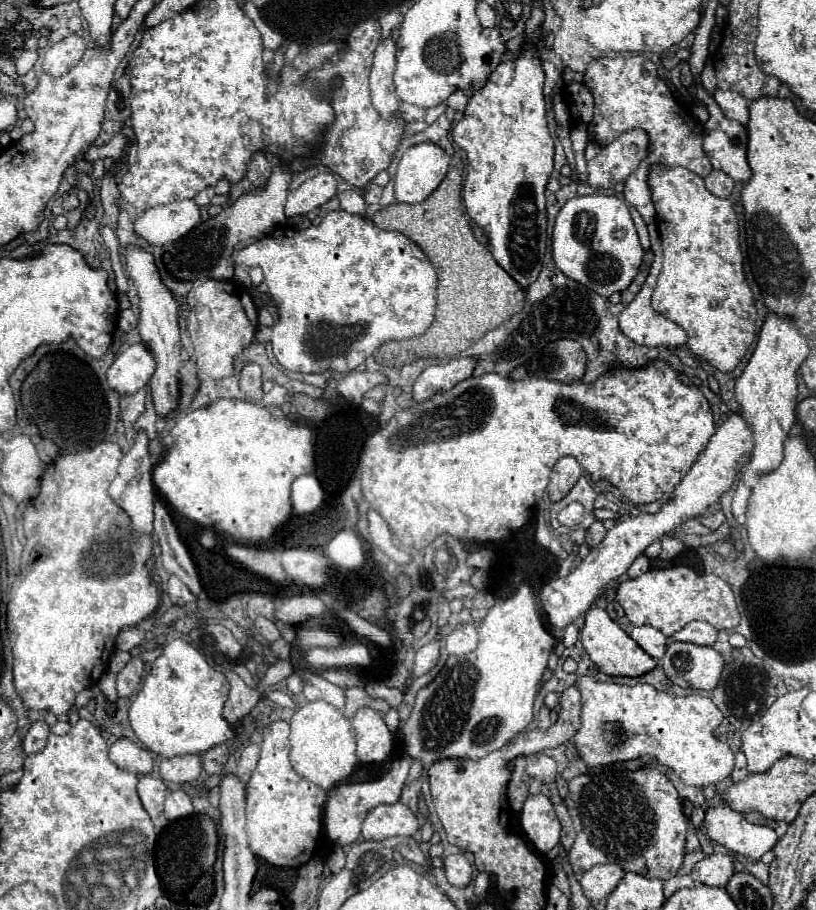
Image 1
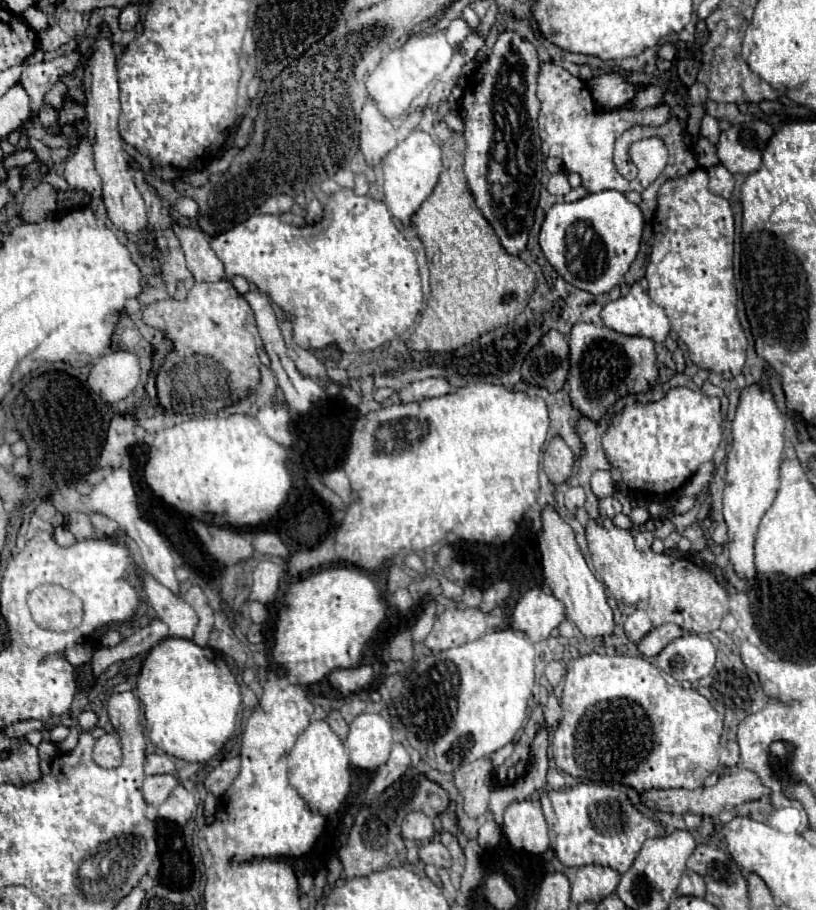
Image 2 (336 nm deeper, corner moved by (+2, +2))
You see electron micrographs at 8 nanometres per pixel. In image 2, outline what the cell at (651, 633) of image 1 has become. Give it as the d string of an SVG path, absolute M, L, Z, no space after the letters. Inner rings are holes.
M635 610L625 620L625 636L631 642L639 642L651 628L653 628L653 624L651 624L649 616L645 614L645 610Z

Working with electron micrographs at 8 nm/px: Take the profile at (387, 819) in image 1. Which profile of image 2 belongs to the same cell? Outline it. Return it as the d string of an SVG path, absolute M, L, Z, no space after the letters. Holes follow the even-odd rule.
M421 812L407 814L401 828L403 828L403 838L407 838L407 840L431 840L435 836L431 818Z

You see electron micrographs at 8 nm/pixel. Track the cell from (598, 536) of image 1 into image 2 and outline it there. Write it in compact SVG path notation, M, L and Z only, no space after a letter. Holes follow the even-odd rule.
M607 496L599 500L599 512L603 518L613 518L615 514L621 512L621 502L615 496Z

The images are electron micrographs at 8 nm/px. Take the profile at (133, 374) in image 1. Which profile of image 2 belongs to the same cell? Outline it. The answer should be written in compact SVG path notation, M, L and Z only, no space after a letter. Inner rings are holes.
M111 352L91 368L87 384L105 402L127 398L139 382L139 360L133 352Z

